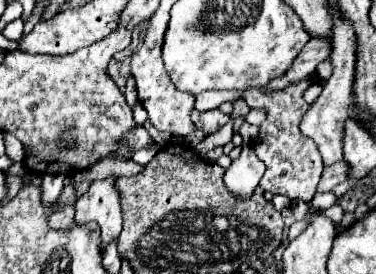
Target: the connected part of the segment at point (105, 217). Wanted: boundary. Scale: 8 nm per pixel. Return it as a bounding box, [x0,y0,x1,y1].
[75,178,121,254]

